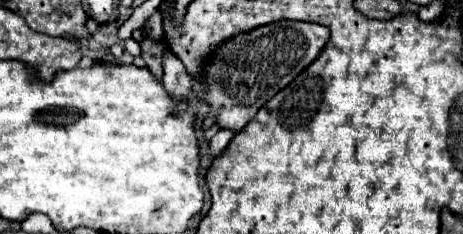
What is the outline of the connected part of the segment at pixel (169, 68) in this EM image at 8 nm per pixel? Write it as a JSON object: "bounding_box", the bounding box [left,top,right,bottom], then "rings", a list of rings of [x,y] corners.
{"bounding_box":[163,48,193,100],"rings":[[[167,48],[165,56],[163,56],[163,86],[171,96],[177,96],[179,100],[183,100],[189,92],[189,88],[193,86],[193,78],[187,74],[187,70],[183,68],[183,62],[171,52],[171,48]]]}

